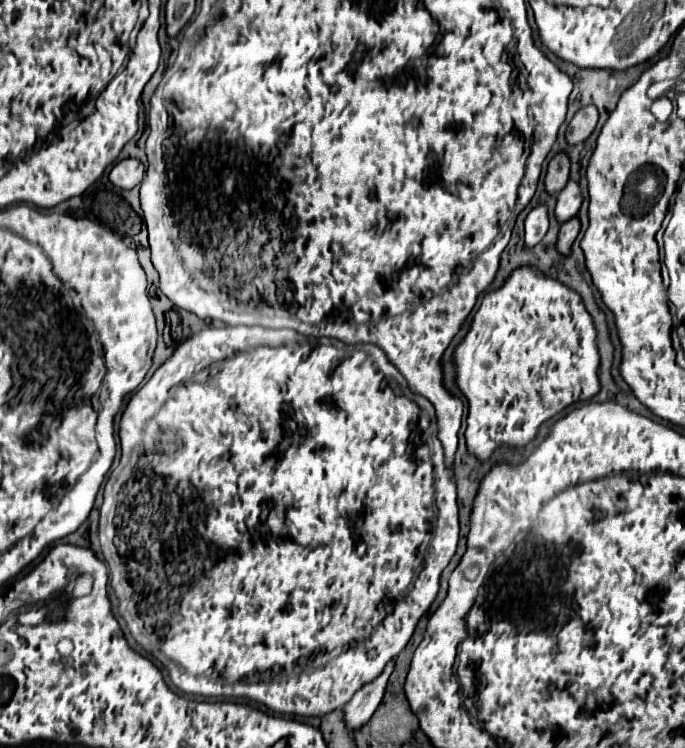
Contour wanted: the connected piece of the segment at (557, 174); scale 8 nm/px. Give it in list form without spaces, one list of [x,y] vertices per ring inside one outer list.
[[[559,152],[551,158],[547,176],[545,176],[545,190],[549,194],[559,194],[563,190],[563,186],[569,180],[569,168],[571,168],[571,162],[567,152]]]

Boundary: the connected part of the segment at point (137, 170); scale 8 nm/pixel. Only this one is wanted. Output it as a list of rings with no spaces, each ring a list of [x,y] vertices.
[[[125,158],[125,160],[119,160],[111,168],[109,180],[119,190],[131,190],[131,188],[135,188],[135,186],[141,184],[143,174],[145,174],[145,166],[141,164],[141,160],[137,160],[137,158]]]

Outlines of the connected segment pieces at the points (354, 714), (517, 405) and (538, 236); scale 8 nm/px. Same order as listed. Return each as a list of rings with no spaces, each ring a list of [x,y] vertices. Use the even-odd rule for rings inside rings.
[[[391,662],[391,666],[387,666],[387,670],[383,670],[381,678],[375,678],[375,682],[367,682],[367,686],[363,686],[363,690],[357,690],[355,696],[351,698],[351,702],[343,708],[345,722],[351,730],[357,730],[369,722],[371,714],[377,710],[377,706],[385,694],[387,680],[389,680],[393,668],[395,668],[395,662]]]
[[[525,264],[515,268],[503,286],[483,296],[471,328],[453,352],[455,384],[467,398],[467,452],[477,462],[487,462],[497,448],[523,450],[539,426],[575,402],[593,398],[601,390],[597,330],[581,296],[561,280]]]
[[[541,202],[525,218],[525,244],[529,248],[533,248],[535,244],[539,244],[543,240],[543,236],[547,234],[547,228],[549,228],[547,206]]]

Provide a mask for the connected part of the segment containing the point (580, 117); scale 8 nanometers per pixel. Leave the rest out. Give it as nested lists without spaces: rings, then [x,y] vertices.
[[[583,106],[575,116],[573,120],[569,122],[569,128],[567,128],[567,142],[569,144],[577,144],[577,142],[583,142],[589,138],[589,134],[595,130],[595,124],[599,120],[599,110],[597,106]]]

